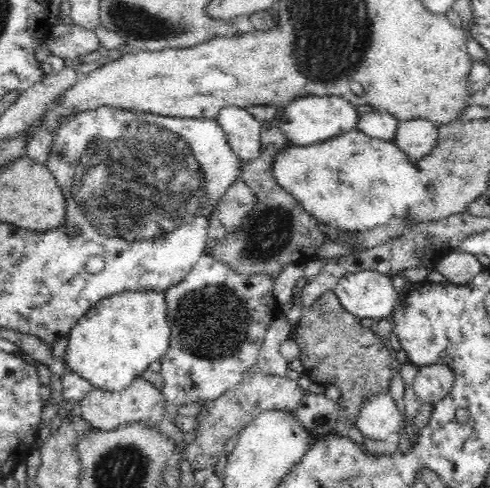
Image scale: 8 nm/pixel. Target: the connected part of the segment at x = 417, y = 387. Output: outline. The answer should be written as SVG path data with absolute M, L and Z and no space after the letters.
M442 364L420 367L414 376L414 393L420 403L432 403L444 399L452 390L456 375L452 368Z

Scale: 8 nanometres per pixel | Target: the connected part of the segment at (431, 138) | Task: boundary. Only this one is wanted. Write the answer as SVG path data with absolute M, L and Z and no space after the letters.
M425 118L399 121L394 144L406 153L412 162L419 162L436 148L439 127Z

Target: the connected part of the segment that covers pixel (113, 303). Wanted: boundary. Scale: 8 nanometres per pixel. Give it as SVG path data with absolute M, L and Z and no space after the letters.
M127 290L101 298L71 328L67 336L68 344L63 356L70 370L90 382L94 388L122 392L132 386L132 382L148 370L150 364L160 361L167 353L171 337L167 315L165 293L160 291Z

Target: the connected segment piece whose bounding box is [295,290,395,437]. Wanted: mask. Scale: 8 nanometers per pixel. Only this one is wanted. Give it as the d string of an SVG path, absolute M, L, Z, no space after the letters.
M327 290L310 306L304 307L295 341L301 354L305 373L323 386L336 385L340 389L344 412L336 424L336 436L346 437L351 423L357 421L361 407L373 396L389 391L394 376L392 362L395 352L374 331L373 327L362 327L360 318L350 314L338 300L333 290Z

